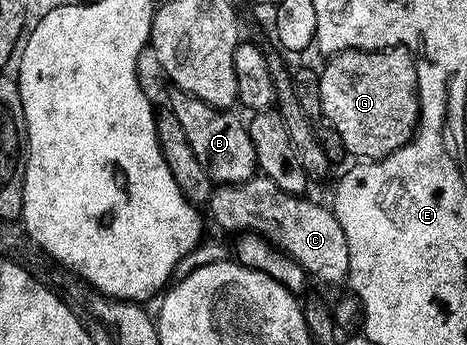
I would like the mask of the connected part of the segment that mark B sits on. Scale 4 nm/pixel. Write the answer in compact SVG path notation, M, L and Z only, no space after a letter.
M170 91L169 108L173 111L172 119L183 126L183 134L187 134L187 142L191 142L191 150L195 150L195 158L199 158L199 166L214 185L241 184L250 180L258 171L255 158L255 146L251 146L249 129L232 115L232 111L216 108L186 92Z

